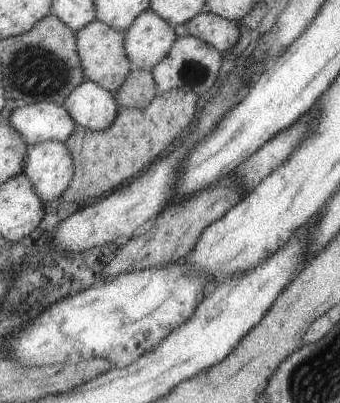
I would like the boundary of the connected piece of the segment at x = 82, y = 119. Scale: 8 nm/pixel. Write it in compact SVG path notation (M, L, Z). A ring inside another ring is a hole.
M88 79L70 93L65 106L76 124L91 130L110 128L120 108L113 93Z

